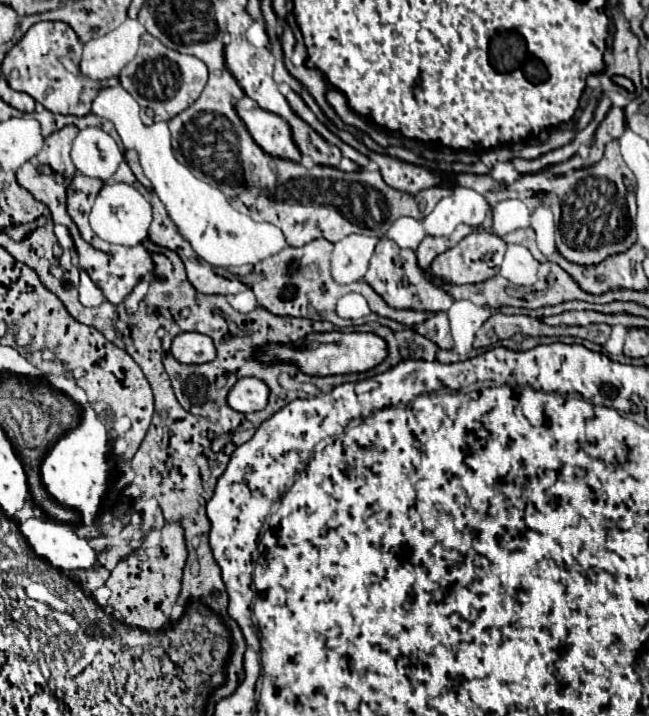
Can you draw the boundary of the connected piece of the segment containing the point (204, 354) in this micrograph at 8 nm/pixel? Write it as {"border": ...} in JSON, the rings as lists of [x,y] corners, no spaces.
{"border":[[[181,333],[173,339],[171,353],[179,363],[209,363],[217,357],[217,349],[213,345],[213,339],[203,333]]]}

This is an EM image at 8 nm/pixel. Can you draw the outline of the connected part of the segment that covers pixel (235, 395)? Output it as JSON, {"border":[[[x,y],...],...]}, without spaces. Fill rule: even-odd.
{"border":[[[245,377],[233,385],[233,389],[229,391],[227,403],[231,409],[239,413],[253,413],[253,411],[265,409],[267,397],[269,397],[269,387],[263,381]]]}

